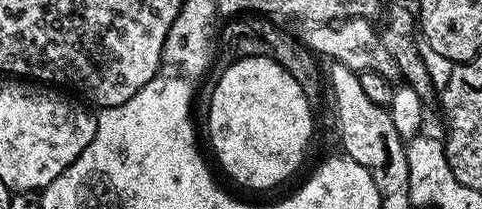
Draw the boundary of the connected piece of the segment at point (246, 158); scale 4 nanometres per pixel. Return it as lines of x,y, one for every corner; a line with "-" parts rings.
246,55
238,57
234,64
223,73
218,79
218,84
214,87
214,92
210,95
210,116
206,119
206,127
210,130
210,147
214,150
214,155
218,158
218,163
239,183
242,187
251,187
254,191
266,191
269,187
278,187
285,179
290,179
302,167
302,162
306,159
306,150
310,147
310,138
314,135
315,112
311,111
308,105
308,97
304,97
304,89
296,85
296,77
288,73
280,64
265,57

